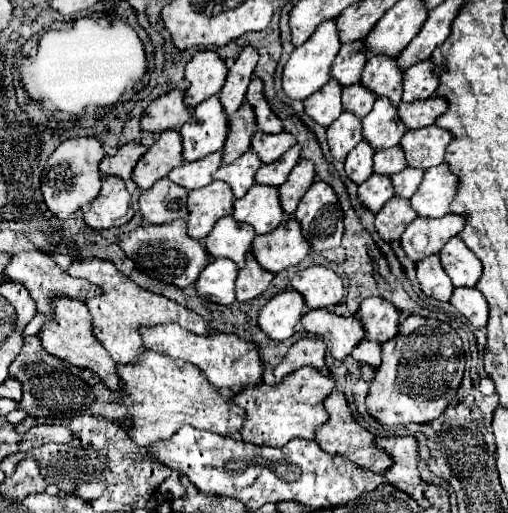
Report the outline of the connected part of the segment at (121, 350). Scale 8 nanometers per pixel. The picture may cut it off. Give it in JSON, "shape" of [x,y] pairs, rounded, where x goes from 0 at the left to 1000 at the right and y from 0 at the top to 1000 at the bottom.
{"shape":[[[189,501],[150,505],[138,517],[134,532],[189,552],[205,567],[201,579],[173,583],[169,595],[185,618],[185,653],[201,665],[201,673],[209,676],[209,684],[220,692],[220,700],[232,712],[260,712],[260,708],[276,704],[276,692],[287,680],[276,661],[276,645],[272,645],[280,637],[307,637],[315,630],[350,630],[358,641],[370,641],[378,649],[402,649],[402,653],[413,649],[402,618],[350,595],[346,587],[339,587],[323,575],[311,575],[311,571],[272,559],[256,540],[240,536],[217,509],[189,505]]]}

